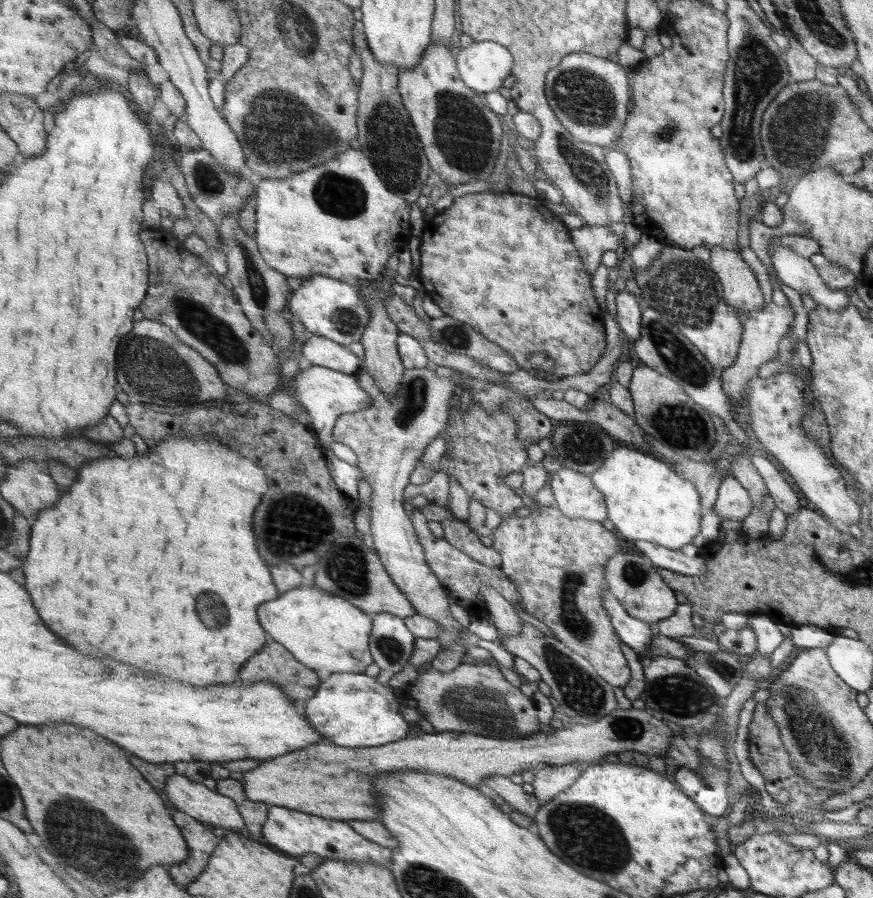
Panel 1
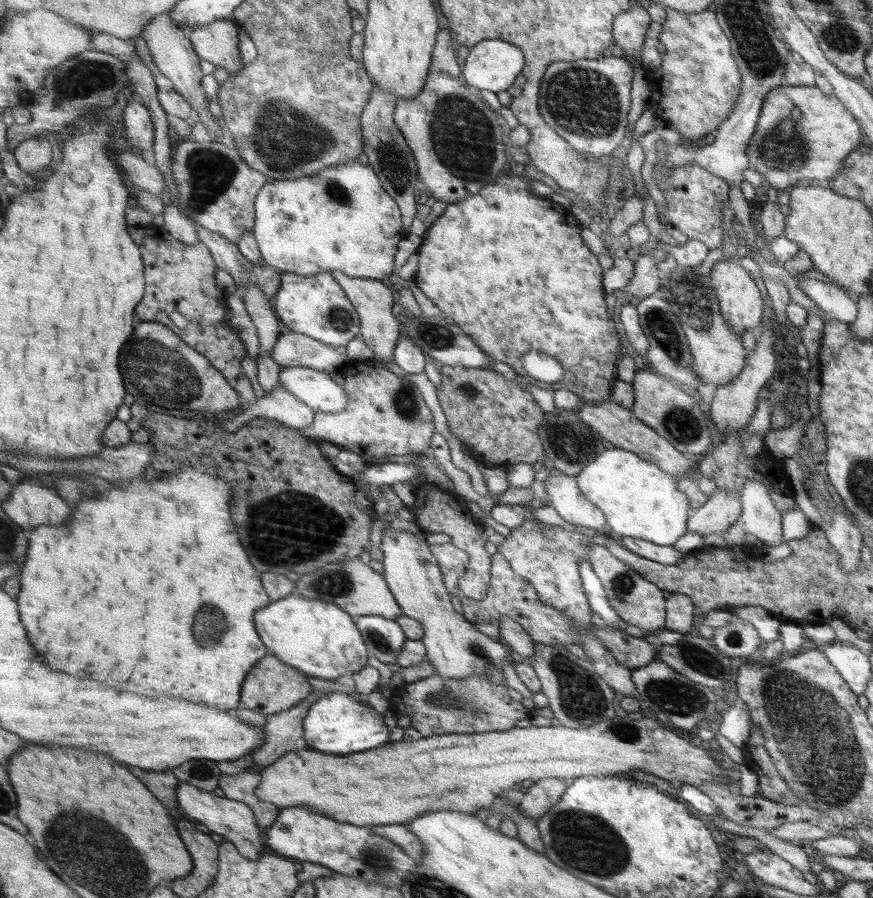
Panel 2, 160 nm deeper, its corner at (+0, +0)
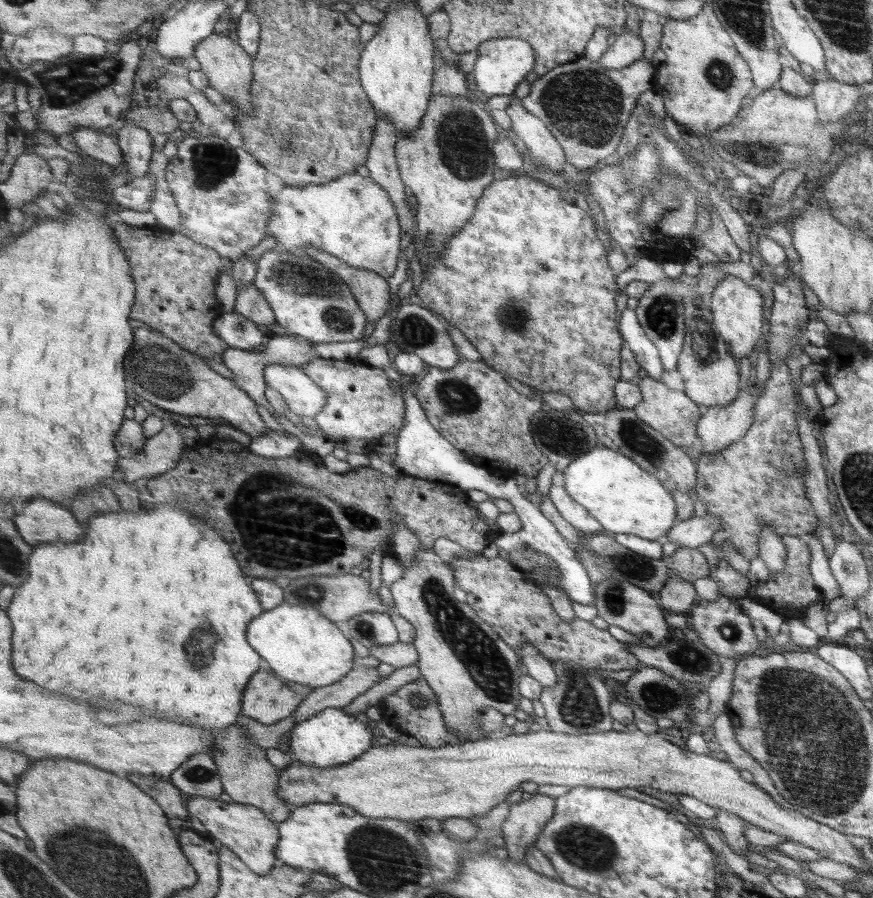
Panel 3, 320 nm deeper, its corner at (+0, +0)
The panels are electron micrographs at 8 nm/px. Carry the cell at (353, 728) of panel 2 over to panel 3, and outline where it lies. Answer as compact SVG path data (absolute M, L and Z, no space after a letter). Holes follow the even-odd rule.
M326 708L323 712L304 722L296 724L289 738L291 762L303 762L314 767L328 769L348 764L370 748L372 740L370 728L356 722L356 716L342 711L342 708Z

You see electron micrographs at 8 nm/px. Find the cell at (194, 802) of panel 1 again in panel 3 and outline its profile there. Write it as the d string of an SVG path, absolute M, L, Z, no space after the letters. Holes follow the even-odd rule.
M207 796L187 798L189 811L201 820L212 838L235 851L256 874L268 874L279 865L278 856L276 856L280 837L279 826L259 807L236 802L229 804L220 798L208 798Z

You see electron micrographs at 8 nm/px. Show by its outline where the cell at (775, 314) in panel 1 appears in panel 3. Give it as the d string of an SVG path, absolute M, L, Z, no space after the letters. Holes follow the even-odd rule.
M745 387L743 393L740 394L740 398L736 398L728 406L710 406L698 424L701 443L694 452L695 456L719 452L719 450L724 450L740 441L752 426L752 421L755 420L756 399L757 394L750 394L749 390Z

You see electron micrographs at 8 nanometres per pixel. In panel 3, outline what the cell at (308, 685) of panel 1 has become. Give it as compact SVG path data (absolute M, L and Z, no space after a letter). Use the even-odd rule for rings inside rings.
M259 670L243 693L242 715L262 724L274 724L288 718L305 700L305 696L292 692L274 672Z

